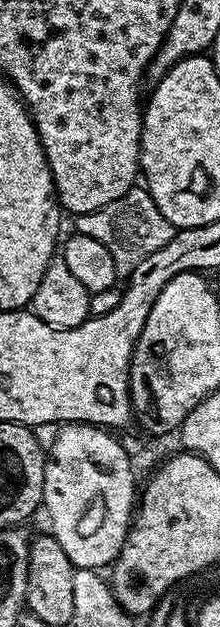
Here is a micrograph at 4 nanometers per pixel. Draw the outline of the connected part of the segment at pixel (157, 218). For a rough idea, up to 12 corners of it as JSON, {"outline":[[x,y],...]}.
{"outline":[[150,192],[75,216],[123,278],[177,231]]}

